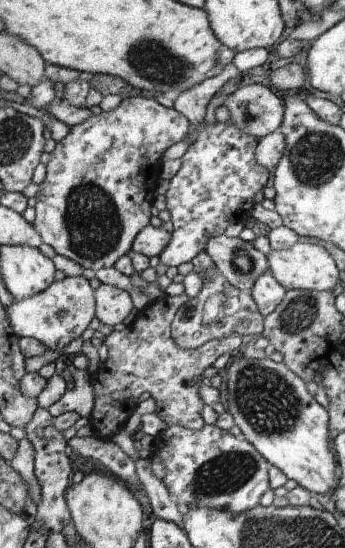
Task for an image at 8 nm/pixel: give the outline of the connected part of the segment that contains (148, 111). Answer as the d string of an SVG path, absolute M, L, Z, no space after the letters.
M127 97L122 99L120 105L110 111L101 111L100 114L91 114L86 117L86 120L80 124L70 127L68 134L56 143L55 149L51 152L51 158L46 165L46 176L39 184L39 190L35 194L37 200L35 206L35 220L33 225L41 233L41 239L46 244L50 244L54 248L57 256L72 259L82 266L83 269L91 268L92 270L100 270L108 267L114 267L116 262L124 257L130 250L132 244L137 238L137 234L145 229L150 224L152 218L152 200L154 200L154 190L156 190L156 178L160 178L158 174L158 164L160 158L164 156L164 150L168 150L172 144L180 142L188 132L188 120L179 112L176 112L174 107L164 108L162 104L158 104L156 99L148 99L144 97Z

